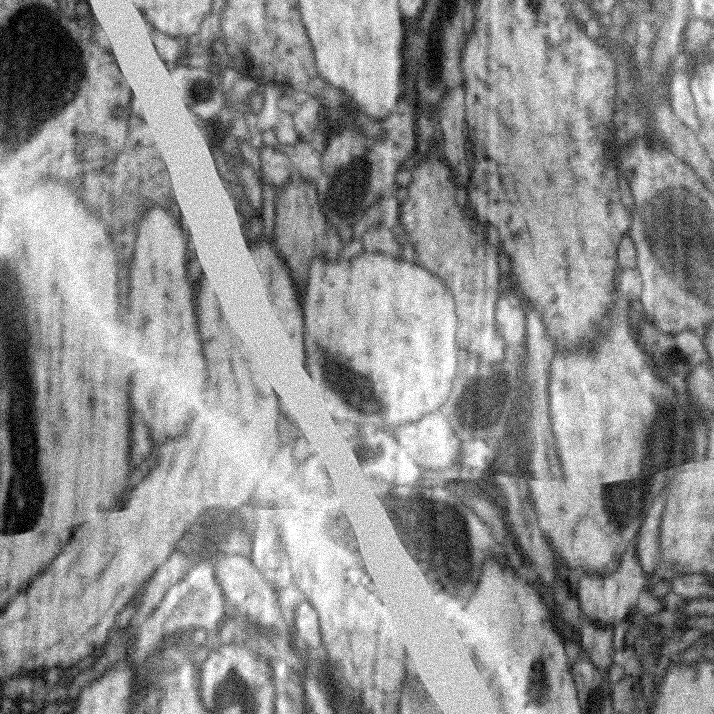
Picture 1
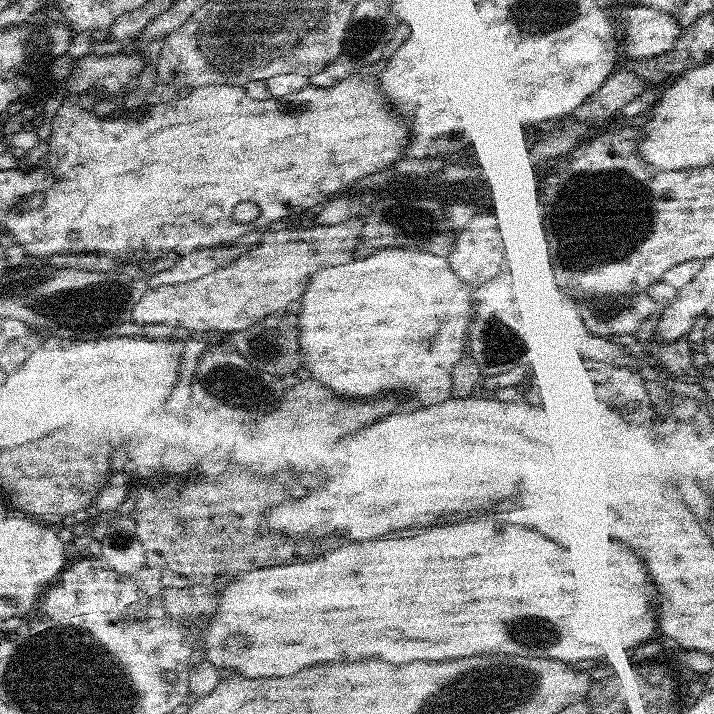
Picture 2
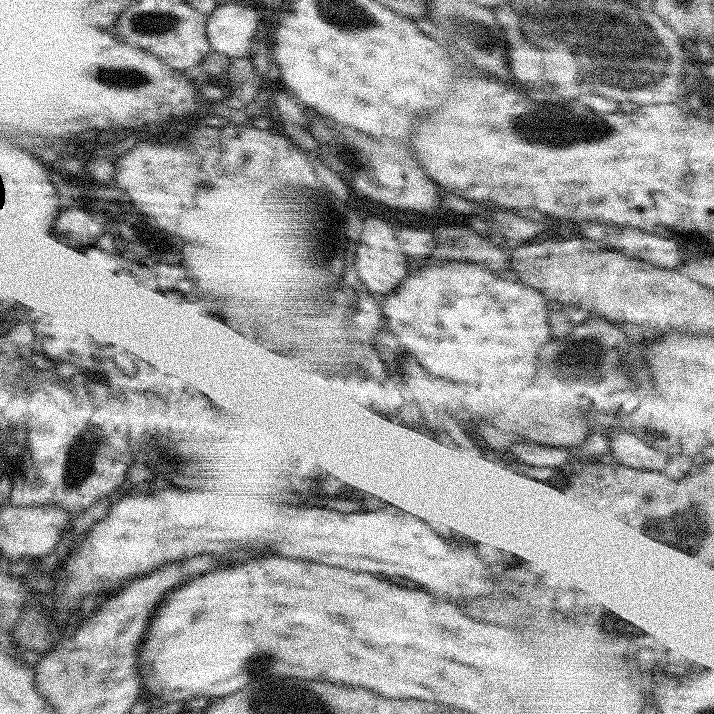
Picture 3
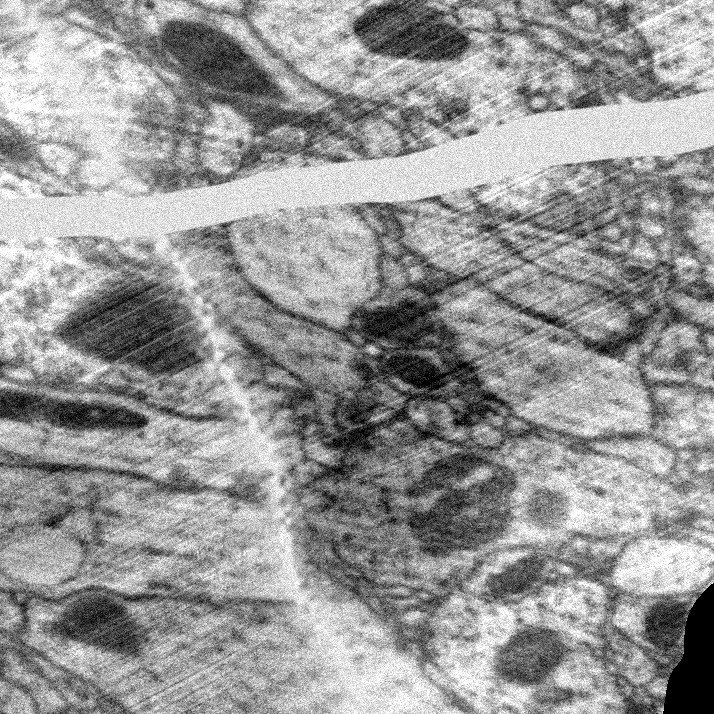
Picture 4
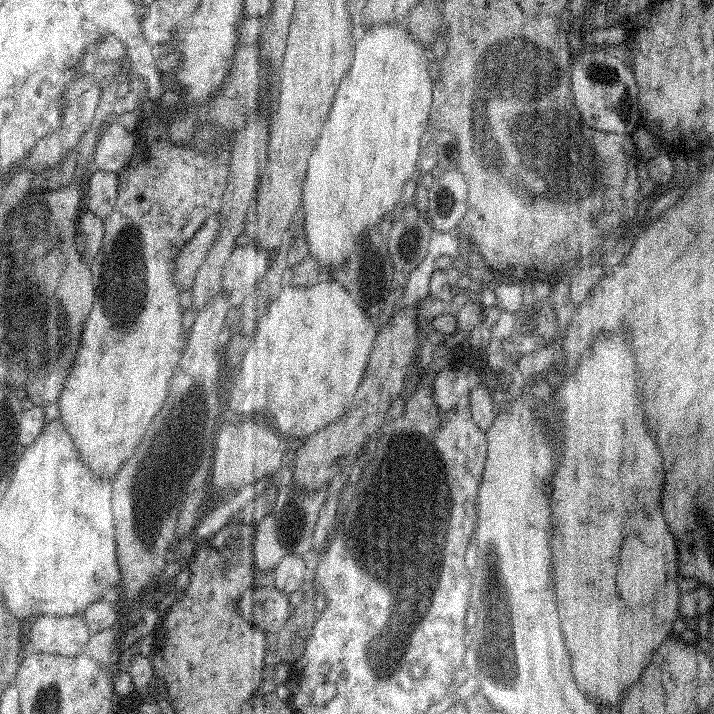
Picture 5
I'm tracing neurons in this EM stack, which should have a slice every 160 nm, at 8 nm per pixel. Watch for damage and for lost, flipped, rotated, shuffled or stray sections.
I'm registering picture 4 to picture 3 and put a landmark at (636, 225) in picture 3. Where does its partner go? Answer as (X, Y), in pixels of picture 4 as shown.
(487, 205)

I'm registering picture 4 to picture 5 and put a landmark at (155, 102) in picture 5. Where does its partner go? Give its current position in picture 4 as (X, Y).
(568, 89)

